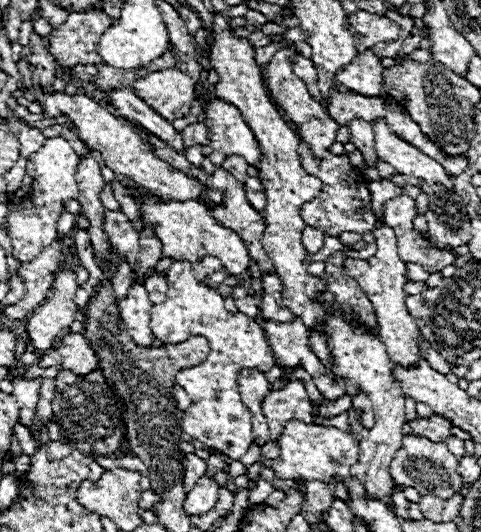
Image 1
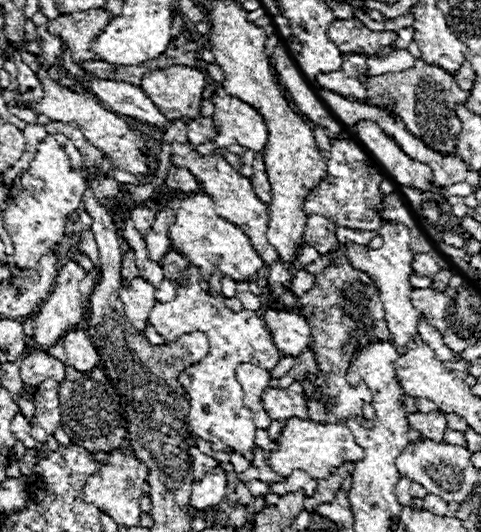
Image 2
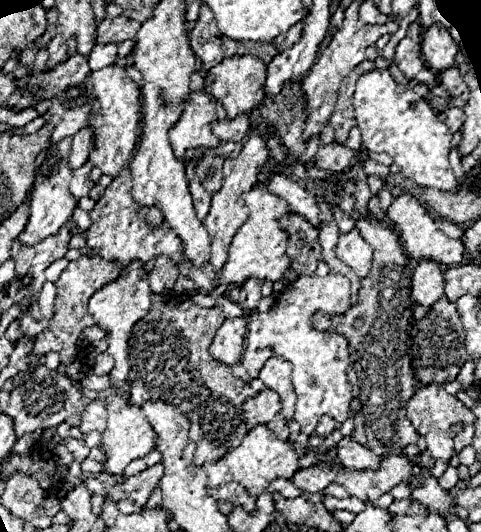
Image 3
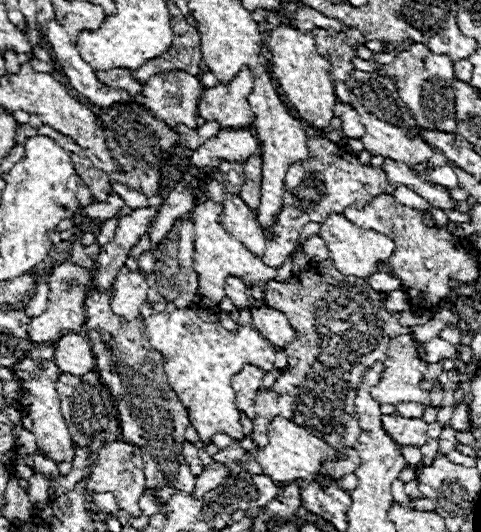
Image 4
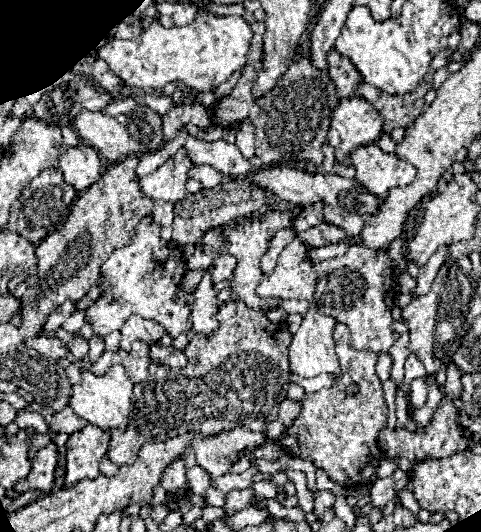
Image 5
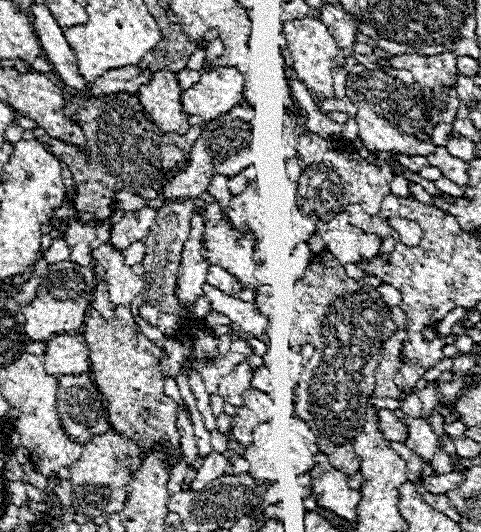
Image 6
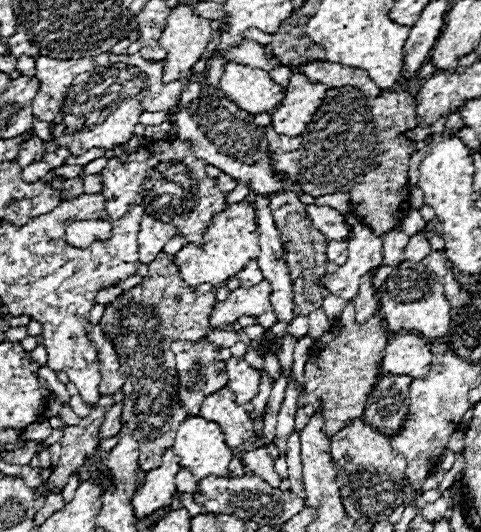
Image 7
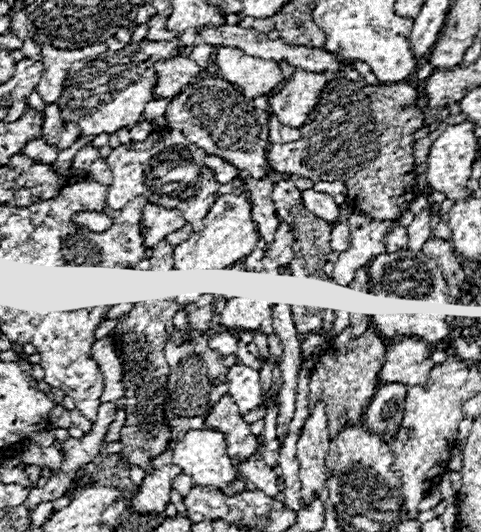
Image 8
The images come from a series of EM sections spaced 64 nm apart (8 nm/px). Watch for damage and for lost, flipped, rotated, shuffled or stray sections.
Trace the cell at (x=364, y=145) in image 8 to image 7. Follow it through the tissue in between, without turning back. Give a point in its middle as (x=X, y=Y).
(x=355, y=148)

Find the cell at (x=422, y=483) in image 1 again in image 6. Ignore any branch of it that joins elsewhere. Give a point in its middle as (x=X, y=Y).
(x=480, y=497)

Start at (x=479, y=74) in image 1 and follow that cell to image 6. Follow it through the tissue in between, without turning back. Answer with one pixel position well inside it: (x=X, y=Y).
(x=468, y=66)

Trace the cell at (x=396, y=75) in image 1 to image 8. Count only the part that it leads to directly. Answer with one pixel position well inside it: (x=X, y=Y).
(x=56, y=63)

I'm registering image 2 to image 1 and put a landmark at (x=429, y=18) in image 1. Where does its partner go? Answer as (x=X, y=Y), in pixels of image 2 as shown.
(x=423, y=23)

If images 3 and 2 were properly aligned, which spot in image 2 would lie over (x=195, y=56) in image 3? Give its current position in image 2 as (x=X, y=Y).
(x=206, y=51)

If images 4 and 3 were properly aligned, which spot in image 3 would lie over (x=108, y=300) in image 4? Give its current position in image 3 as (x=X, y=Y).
(x=375, y=246)

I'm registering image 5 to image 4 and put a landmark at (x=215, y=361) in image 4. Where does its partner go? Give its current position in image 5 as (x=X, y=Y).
(x=146, y=292)

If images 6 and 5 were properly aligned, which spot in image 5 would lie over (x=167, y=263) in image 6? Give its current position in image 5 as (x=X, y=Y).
(x=213, y=212)

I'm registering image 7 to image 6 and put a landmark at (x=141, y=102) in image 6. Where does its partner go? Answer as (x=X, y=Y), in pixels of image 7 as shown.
(x=326, y=101)

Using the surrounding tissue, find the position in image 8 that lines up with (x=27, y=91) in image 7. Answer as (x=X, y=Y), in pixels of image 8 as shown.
(x=29, y=77)

